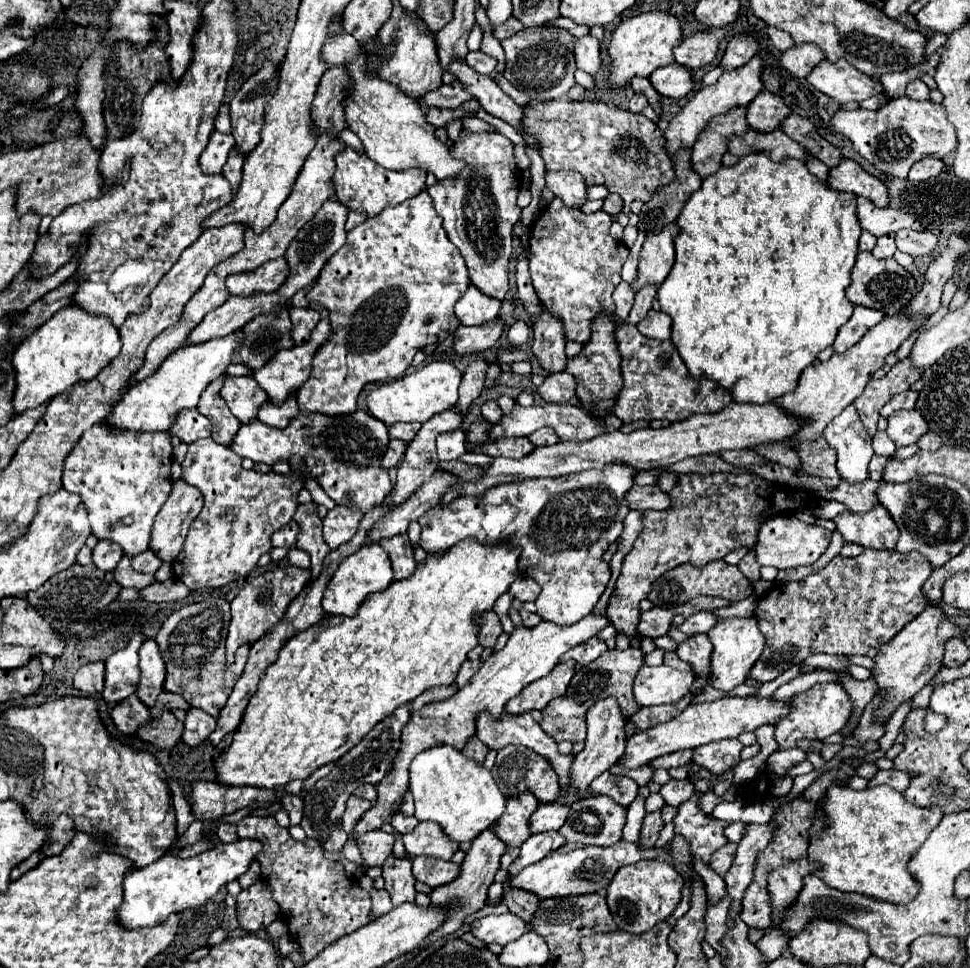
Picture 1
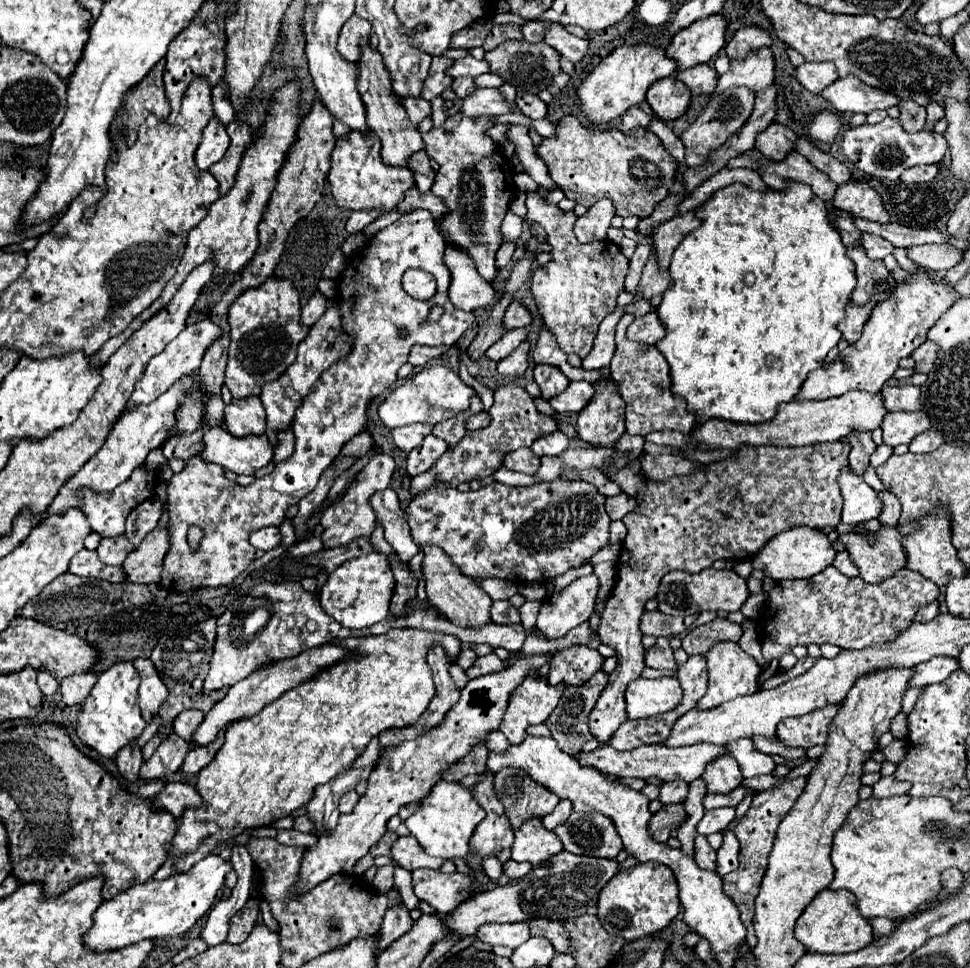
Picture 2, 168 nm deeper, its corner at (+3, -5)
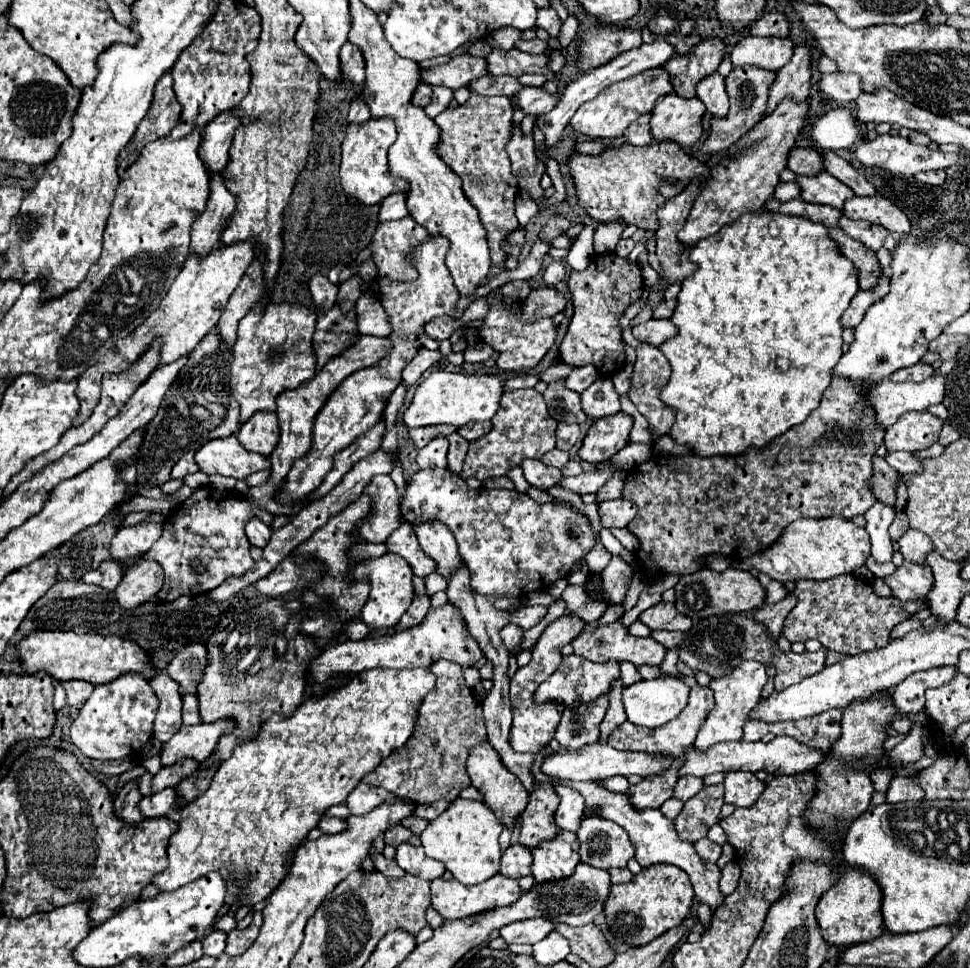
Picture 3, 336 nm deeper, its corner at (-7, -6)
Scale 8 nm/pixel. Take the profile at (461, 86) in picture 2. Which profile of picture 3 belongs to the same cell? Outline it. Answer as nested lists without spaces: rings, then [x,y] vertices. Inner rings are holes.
[[[472,92],[466,104],[448,108],[434,118],[440,128],[438,154],[440,158],[462,178],[462,188],[466,198],[478,210],[480,220],[488,234],[492,264],[502,264],[506,254],[500,242],[518,224],[514,216],[514,198],[518,196],[518,182],[510,172],[510,160],[506,154],[506,142],[512,128],[512,106],[510,98],[504,96],[478,96]]]

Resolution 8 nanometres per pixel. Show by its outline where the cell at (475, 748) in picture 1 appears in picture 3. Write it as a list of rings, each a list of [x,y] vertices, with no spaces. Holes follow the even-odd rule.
[[[438,660],[430,666],[430,670],[434,670],[436,686],[424,696],[418,708],[414,734],[408,738],[406,746],[394,750],[394,754],[384,758],[376,770],[364,778],[366,784],[382,786],[416,804],[456,800],[460,790],[470,786],[470,776],[466,774],[468,750],[486,740],[482,706],[476,700],[472,688],[466,686],[462,666]]]

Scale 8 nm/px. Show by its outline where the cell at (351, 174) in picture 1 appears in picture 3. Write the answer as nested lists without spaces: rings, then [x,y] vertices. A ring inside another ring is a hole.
[[[370,118],[364,124],[348,124],[346,138],[342,142],[342,164],[340,164],[340,182],[346,194],[366,204],[380,204],[386,196],[410,188],[406,180],[392,176],[388,170],[386,156],[394,140],[396,140],[396,126],[392,118]]]

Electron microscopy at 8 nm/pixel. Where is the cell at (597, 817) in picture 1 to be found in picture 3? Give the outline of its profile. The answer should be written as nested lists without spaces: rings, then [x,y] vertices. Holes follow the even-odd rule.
[[[586,818],[576,834],[580,840],[580,858],[588,866],[602,870],[626,868],[628,860],[636,854],[628,832],[612,820]]]

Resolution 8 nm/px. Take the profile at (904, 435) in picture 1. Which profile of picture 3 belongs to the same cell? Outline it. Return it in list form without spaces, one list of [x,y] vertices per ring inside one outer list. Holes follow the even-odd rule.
[[[910,412],[902,414],[890,430],[886,430],[884,444],[888,452],[918,452],[930,448],[934,442],[938,442],[942,428],[942,420],[932,416],[930,412]]]

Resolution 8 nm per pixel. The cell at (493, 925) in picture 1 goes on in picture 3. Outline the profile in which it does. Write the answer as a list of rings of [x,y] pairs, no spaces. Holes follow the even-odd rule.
[[[530,918],[530,920],[512,922],[500,928],[500,936],[508,944],[536,944],[552,930],[554,930],[554,924],[548,918]]]

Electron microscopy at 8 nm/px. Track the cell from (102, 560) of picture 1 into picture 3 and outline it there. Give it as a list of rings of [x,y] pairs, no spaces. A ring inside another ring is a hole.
[[[140,522],[134,526],[122,526],[112,538],[110,554],[114,560],[126,560],[130,556],[140,556],[162,536],[162,524]]]

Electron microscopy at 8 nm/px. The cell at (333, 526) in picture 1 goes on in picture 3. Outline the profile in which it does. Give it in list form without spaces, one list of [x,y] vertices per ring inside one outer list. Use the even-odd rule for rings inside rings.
[[[374,476],[366,488],[372,496],[372,514],[356,528],[356,536],[364,542],[386,542],[386,538],[402,524],[400,496],[392,478]]]

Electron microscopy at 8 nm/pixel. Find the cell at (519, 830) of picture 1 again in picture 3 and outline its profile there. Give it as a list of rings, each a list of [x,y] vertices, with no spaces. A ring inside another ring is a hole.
[[[558,832],[558,838],[554,838],[554,842],[542,842],[542,846],[532,850],[534,862],[532,862],[532,876],[538,884],[542,882],[550,882],[550,880],[564,880],[570,874],[574,874],[574,868],[580,864],[580,844],[576,834],[570,832]]]

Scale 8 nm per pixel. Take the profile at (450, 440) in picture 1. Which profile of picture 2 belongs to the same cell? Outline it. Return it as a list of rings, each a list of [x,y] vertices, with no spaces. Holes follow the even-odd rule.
[[[434,435],[424,437],[424,441],[412,451],[408,453],[408,475],[414,477],[418,473],[424,473],[426,469],[430,469],[444,453],[448,451],[448,443],[444,439],[438,439]]]

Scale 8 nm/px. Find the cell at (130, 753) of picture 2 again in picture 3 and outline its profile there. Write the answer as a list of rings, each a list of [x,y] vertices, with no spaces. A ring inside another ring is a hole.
[[[132,780],[132,782],[128,782],[122,788],[122,792],[114,800],[114,814],[116,814],[116,818],[120,818],[126,824],[138,824],[138,822],[142,822],[144,816],[138,810],[138,798],[142,798],[142,796],[138,792],[136,780]]]

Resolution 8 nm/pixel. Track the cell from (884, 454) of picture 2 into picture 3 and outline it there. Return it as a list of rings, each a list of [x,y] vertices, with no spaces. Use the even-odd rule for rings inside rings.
[[[896,452],[896,454],[888,454],[886,456],[886,462],[898,470],[900,474],[916,474],[920,472],[920,458],[914,456],[914,454],[908,454],[908,452]]]

